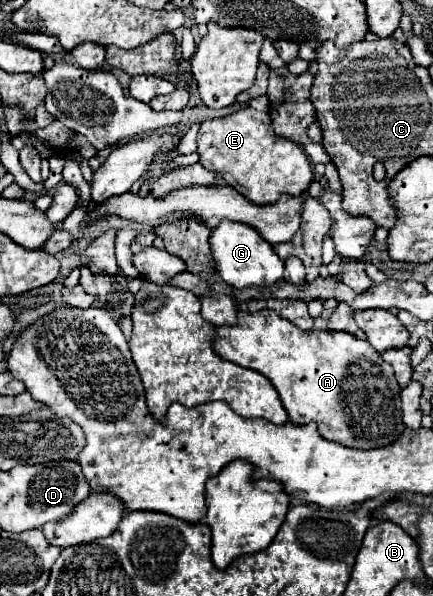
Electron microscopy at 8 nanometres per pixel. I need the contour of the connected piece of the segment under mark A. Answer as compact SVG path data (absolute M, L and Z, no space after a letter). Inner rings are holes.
M267 309L259 313L239 311L239 323L235 327L217 327L215 351L219 357L235 365L263 373L277 389L283 407L289 413L289 421L293 425L307 425L315 421L321 437L329 441L351 449L377 449L391 445L405 429L399 401L401 387L395 381L391 365L381 359L369 341L357 339L355 335L329 329L299 331L299 327L295 327L291 321Z

